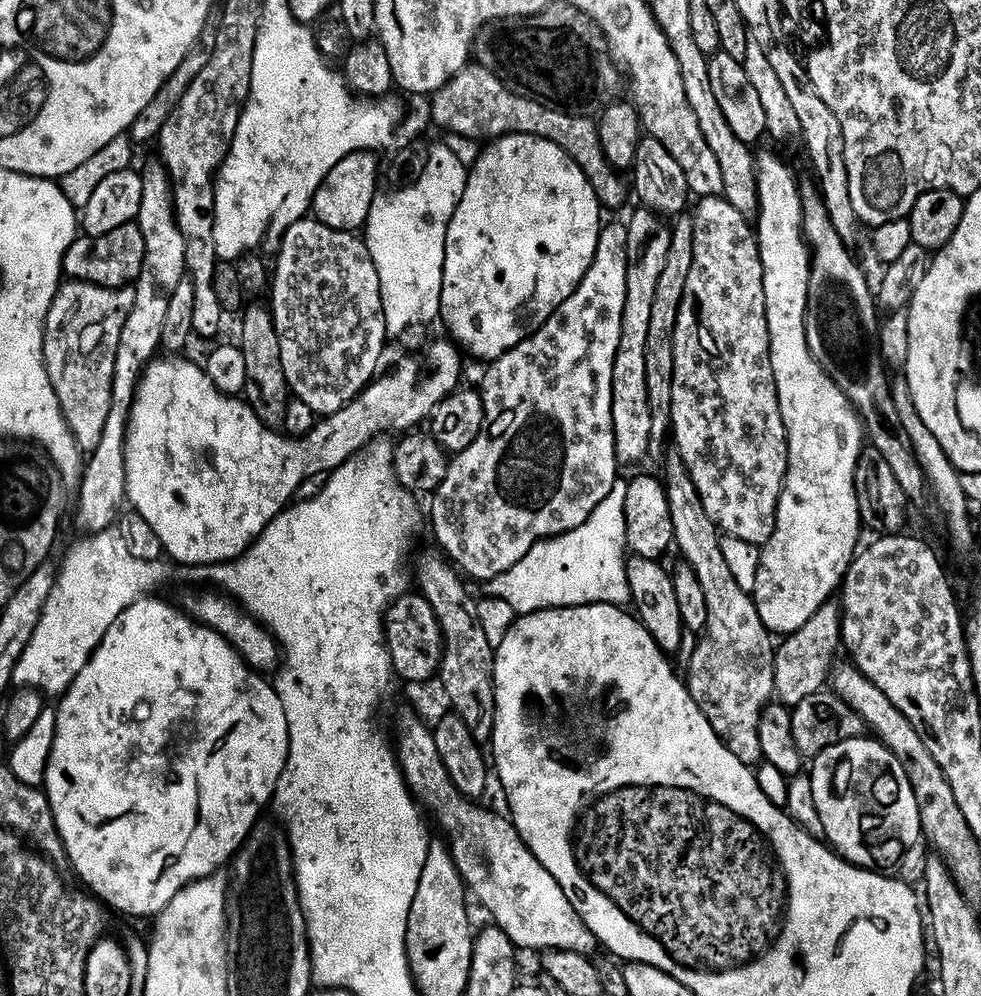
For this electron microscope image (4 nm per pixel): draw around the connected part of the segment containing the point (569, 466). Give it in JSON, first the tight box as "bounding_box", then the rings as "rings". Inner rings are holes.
{"bounding_box":[431,222,628,582],"rings":[[[620,222],[620,224],[608,224],[605,223],[600,230],[600,237],[598,238],[598,250],[594,254],[594,262],[590,266],[590,270],[582,278],[582,282],[577,286],[576,292],[570,294],[570,298],[566,298],[566,302],[562,306],[558,306],[558,310],[554,313],[548,321],[543,324],[537,332],[533,332],[528,339],[521,342],[518,347],[512,349],[511,352],[505,354],[505,356],[498,357],[497,360],[491,361],[487,365],[488,373],[484,376],[484,388],[482,387],[482,395],[484,397],[484,425],[482,430],[478,434],[478,438],[474,438],[474,442],[464,452],[459,453],[449,463],[448,473],[446,478],[442,482],[442,486],[437,488],[434,495],[431,497],[432,500],[432,532],[436,535],[436,540],[441,544],[443,555],[447,557],[449,561],[465,577],[473,576],[476,580],[481,582],[487,582],[498,578],[506,570],[510,570],[510,566],[514,566],[520,561],[535,545],[539,540],[546,540],[550,536],[561,536],[566,534],[570,530],[574,530],[578,526],[582,526],[582,522],[586,522],[591,516],[592,511],[601,504],[602,501],[612,493],[612,487],[618,482],[618,476],[616,476],[616,468],[618,469],[618,461],[616,459],[616,446],[612,443],[612,375],[614,374],[614,362],[616,361],[616,355],[618,354],[618,342],[622,338],[622,314],[626,310],[626,270],[628,269],[628,226],[627,223]]]}

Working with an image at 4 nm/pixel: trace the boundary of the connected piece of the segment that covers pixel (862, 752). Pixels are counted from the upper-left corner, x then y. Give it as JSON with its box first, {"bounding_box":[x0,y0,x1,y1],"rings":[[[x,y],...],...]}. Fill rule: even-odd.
{"bounding_box":[810,738,922,870],"rings":[[[876,738],[847,740],[838,746],[822,750],[811,761],[810,775],[814,786],[814,802],[822,818],[824,836],[827,843],[839,855],[857,868],[869,870],[892,870],[904,856],[907,848],[912,848],[922,840],[918,804],[914,790],[903,774],[902,766],[894,754]]]}

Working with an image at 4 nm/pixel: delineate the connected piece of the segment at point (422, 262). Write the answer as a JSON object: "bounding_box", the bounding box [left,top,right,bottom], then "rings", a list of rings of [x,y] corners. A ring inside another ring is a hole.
{"bounding_box":[366,159,469,334],"rings":[[[449,159],[447,163],[431,162],[427,164],[424,173],[412,187],[388,190],[385,196],[377,195],[370,206],[366,225],[366,233],[368,232],[366,243],[370,258],[378,272],[382,324],[385,324],[392,334],[399,334],[402,330],[406,330],[406,326],[431,325],[431,320],[435,321],[440,314],[442,274],[446,258],[446,234],[454,210],[466,190],[469,174],[469,169],[464,168],[461,162]]]}

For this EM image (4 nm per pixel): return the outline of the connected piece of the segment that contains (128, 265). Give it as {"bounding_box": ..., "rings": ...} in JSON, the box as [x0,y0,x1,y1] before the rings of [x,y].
{"bounding_box":[64,222,146,288],"rings":[[[136,222],[118,226],[110,234],[101,236],[81,235],[66,250],[64,259],[64,276],[69,281],[80,280],[83,284],[93,284],[103,288],[127,288],[135,285],[142,274],[143,258],[146,257],[146,243],[142,230]]]}

